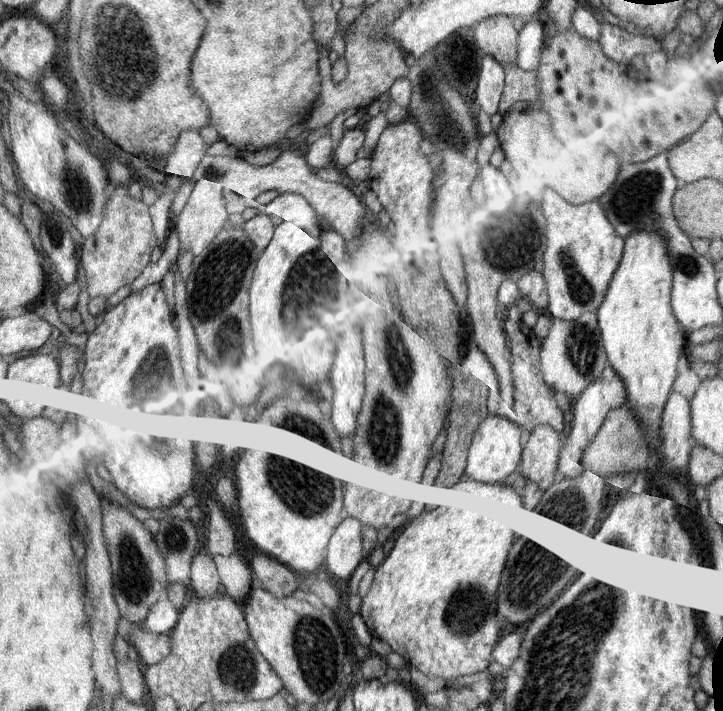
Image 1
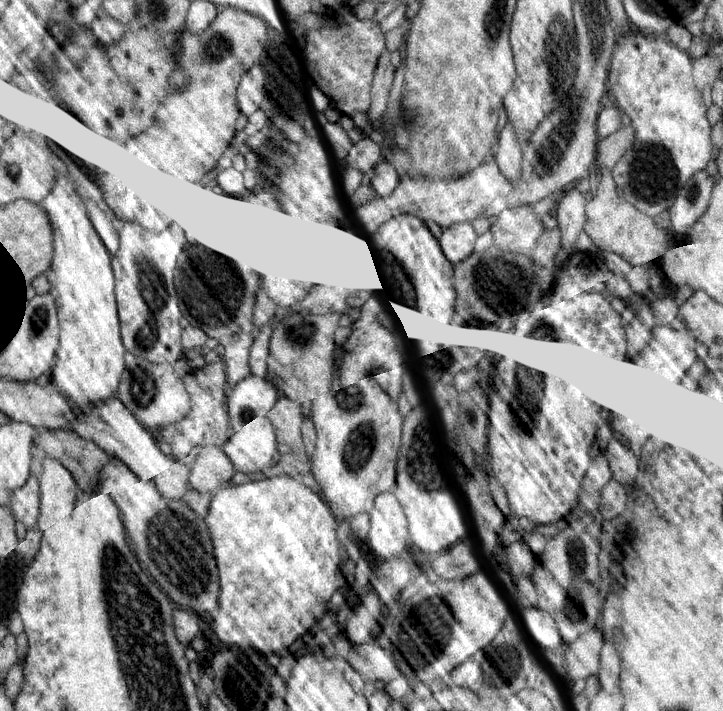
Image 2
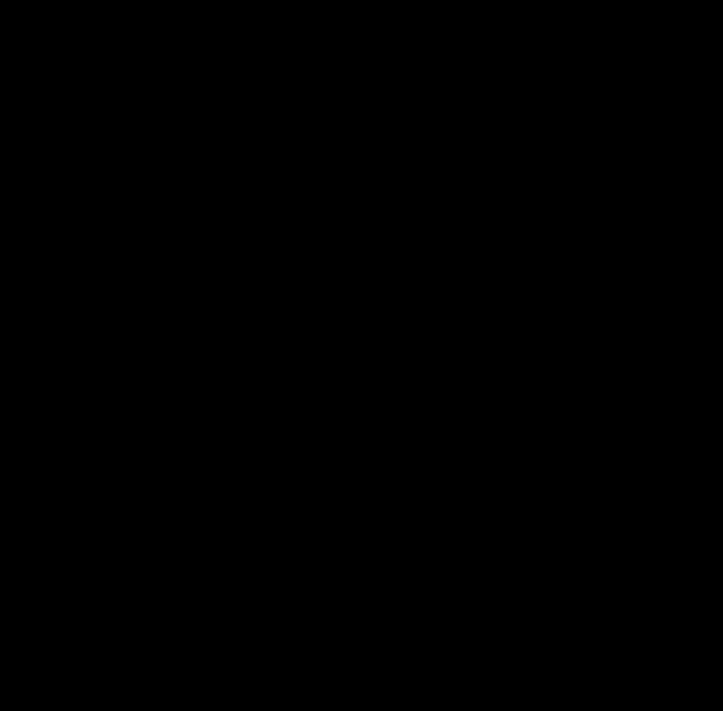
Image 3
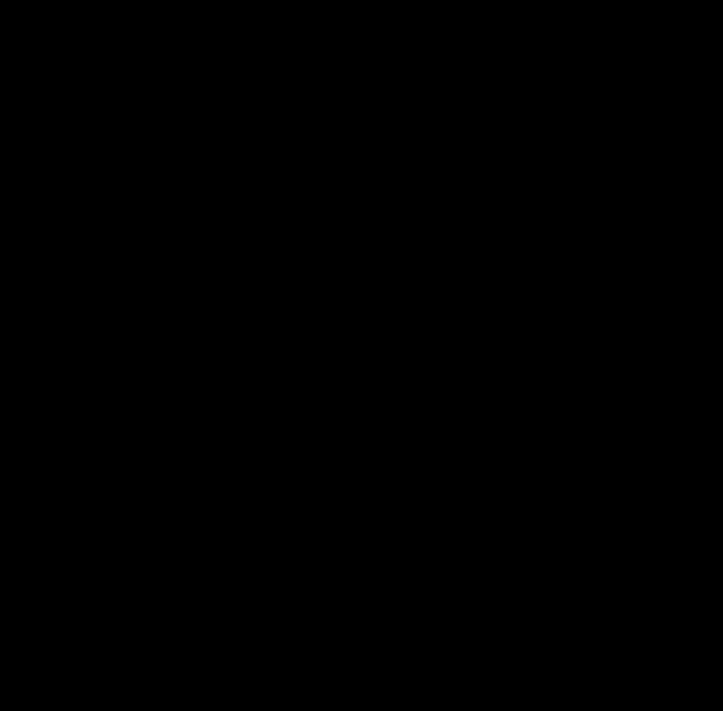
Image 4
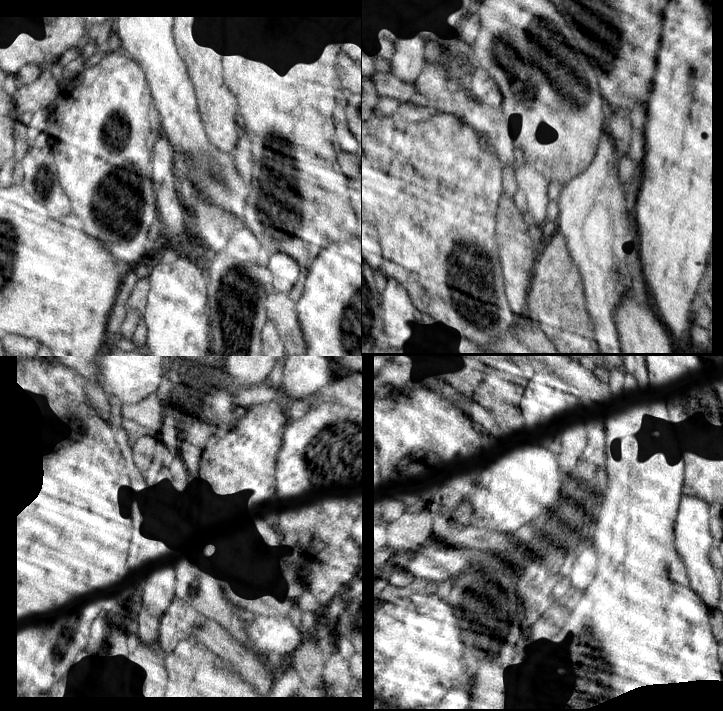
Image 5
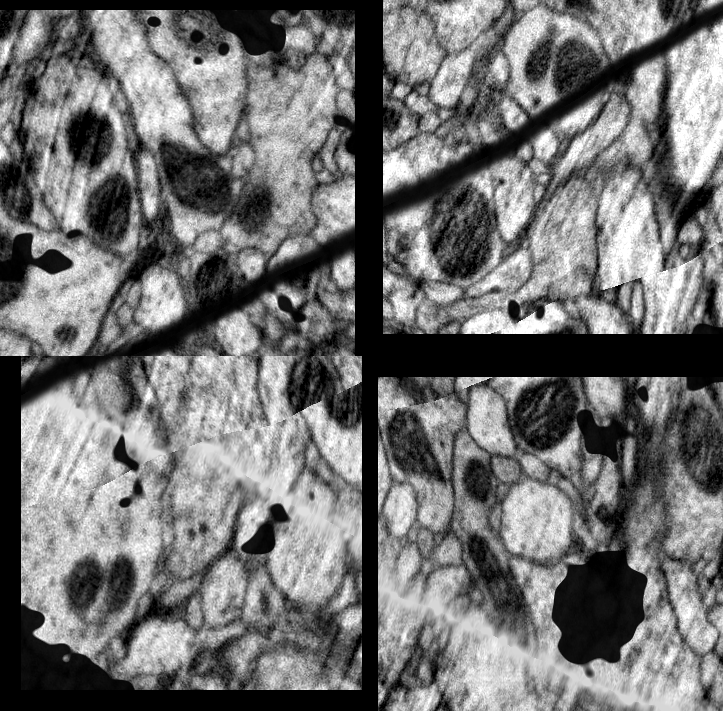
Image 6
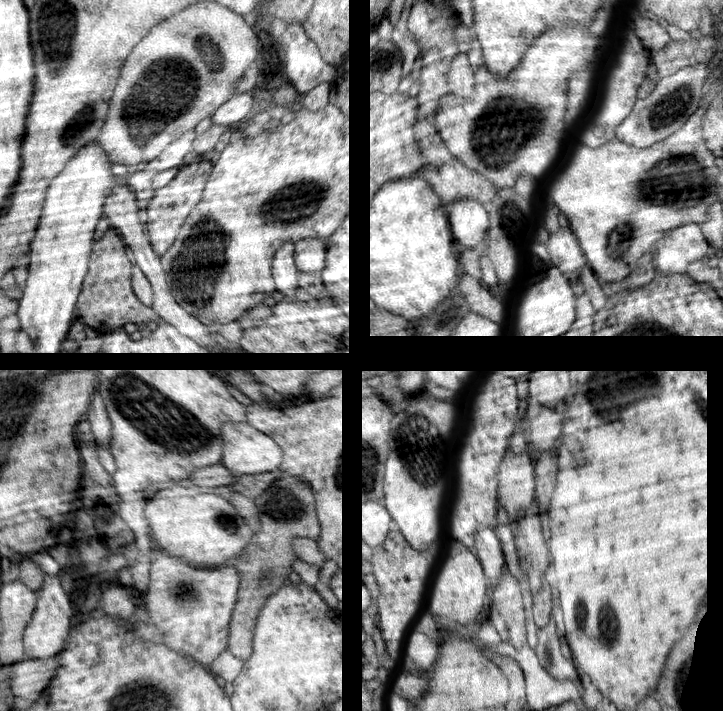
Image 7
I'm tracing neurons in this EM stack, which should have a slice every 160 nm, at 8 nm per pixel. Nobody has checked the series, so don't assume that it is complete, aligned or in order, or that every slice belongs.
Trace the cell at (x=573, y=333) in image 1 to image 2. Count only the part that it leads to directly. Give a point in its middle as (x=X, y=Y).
(x=152, y=391)

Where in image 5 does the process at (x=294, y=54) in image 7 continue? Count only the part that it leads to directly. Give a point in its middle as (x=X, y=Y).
(x=407, y=63)

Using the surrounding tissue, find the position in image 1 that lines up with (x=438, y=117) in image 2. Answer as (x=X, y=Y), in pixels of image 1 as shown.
(x=283, y=116)

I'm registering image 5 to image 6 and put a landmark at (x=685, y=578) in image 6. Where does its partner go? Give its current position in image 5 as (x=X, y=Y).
(x=691, y=532)

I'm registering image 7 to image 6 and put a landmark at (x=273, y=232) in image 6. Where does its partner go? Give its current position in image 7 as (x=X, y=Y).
(x=447, y=181)

